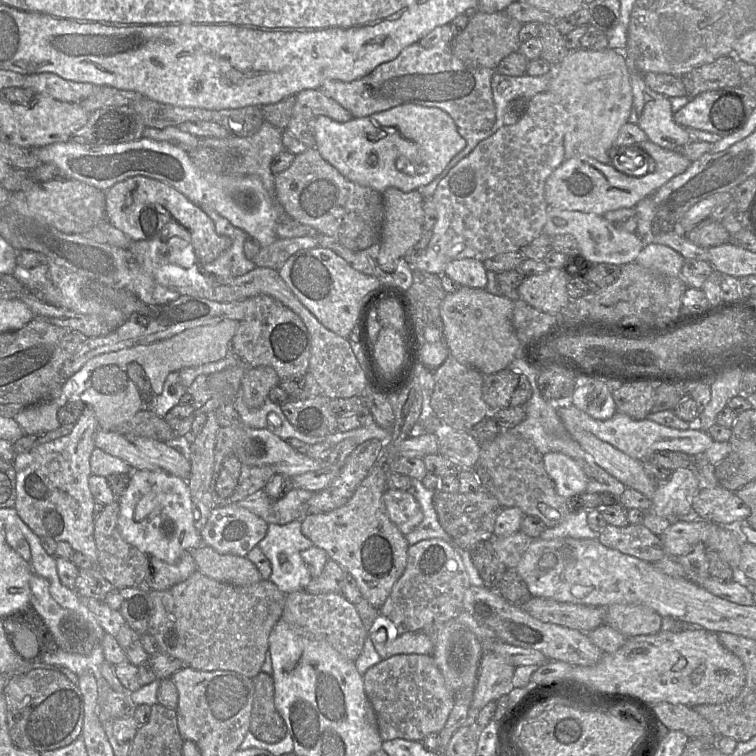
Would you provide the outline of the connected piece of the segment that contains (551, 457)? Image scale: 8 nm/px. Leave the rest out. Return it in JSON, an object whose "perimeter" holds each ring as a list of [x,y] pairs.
{"perimeter":[[[550,452],[543,455],[543,463],[561,497],[570,500],[586,492],[587,477],[572,458],[559,452]]]}

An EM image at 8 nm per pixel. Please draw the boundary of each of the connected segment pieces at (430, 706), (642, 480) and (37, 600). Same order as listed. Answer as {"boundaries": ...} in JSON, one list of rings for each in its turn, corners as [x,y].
{"boundaries":[[[[397,654],[382,659],[363,674],[365,694],[375,712],[382,741],[405,739],[422,741],[431,733],[439,733],[445,726],[454,707],[454,695],[432,655]]],[[[577,431],[571,437],[593,457],[598,466],[626,488],[634,489],[652,501],[656,486],[645,473],[643,462],[631,458],[590,432]]],[[[35,573],[30,578],[30,606],[43,618],[58,649],[78,653],[92,650],[86,621],[79,614],[61,607],[49,593],[48,581]]]]}

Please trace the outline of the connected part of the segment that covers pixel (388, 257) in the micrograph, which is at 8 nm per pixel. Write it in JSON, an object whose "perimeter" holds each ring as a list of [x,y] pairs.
{"perimeter":[[[389,187],[383,193],[384,220],[380,238],[378,265],[386,272],[396,269],[398,259],[412,249],[420,240],[424,223],[424,198],[419,190],[402,192],[397,188]]]}

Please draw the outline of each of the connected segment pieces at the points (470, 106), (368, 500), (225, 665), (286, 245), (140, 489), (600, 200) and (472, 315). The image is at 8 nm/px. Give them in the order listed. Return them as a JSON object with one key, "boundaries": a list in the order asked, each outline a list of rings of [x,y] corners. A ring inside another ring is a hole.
{"boundaries":[[[[414,43],[403,49],[395,59],[380,64],[368,75],[351,82],[326,80],[320,90],[350,111],[354,118],[411,103],[445,111],[459,128],[488,131],[496,120],[491,88],[495,72],[496,69],[465,66],[453,54],[451,43],[431,48]]],[[[379,456],[376,464],[345,505],[327,513],[306,515],[301,519],[302,534],[315,546],[324,549],[329,558],[337,562],[345,573],[351,574],[357,582],[362,597],[377,609],[383,606],[393,586],[403,575],[408,559],[409,543],[405,535],[391,521],[383,501],[387,479],[391,473],[394,472],[388,469],[388,463],[380,461]]],[[[195,571],[188,579],[168,590],[151,590],[152,614],[147,633],[157,641],[159,652],[179,659],[185,667],[201,671],[231,670],[253,679],[261,671],[269,648],[269,635],[282,617],[286,595],[269,579],[237,586]]],[[[317,235],[277,239],[271,245],[262,247],[252,261],[257,267],[266,267],[279,271],[288,258],[296,252],[317,246]]],[[[136,470],[130,475],[129,484],[123,494],[117,499],[119,515],[117,528],[121,537],[130,545],[146,555],[154,556],[163,562],[174,565],[185,550],[193,552],[204,545],[201,532],[194,525],[194,514],[188,482],[164,471]],[[153,492],[157,497],[157,507],[141,521],[135,521],[135,507],[146,493]]],[[[653,142],[633,143],[644,148],[655,161],[655,170],[644,176],[628,176],[613,166],[605,165],[587,156],[565,159],[547,178],[544,196],[550,207],[570,211],[581,211],[603,216],[606,212],[622,208],[635,208],[642,199],[652,196],[673,177],[685,172],[691,161],[677,151],[664,149]]],[[[461,286],[454,293],[446,293],[440,305],[440,316],[449,354],[484,376],[508,368],[520,357],[521,348],[512,324],[513,308],[514,301],[485,289]]]]}

